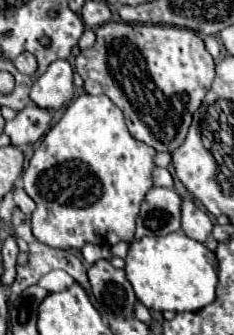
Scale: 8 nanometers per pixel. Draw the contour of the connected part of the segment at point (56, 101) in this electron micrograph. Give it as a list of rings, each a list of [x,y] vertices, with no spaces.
[[[67,60],[53,62],[31,88],[31,102],[39,108],[57,110],[73,98],[73,68]]]

